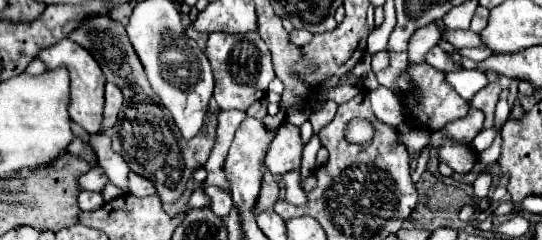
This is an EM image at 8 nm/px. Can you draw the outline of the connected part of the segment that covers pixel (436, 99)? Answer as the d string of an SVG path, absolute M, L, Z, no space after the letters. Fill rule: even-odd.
M408 64L406 68L410 80L412 80L412 90L404 94L402 106L404 106L404 122L412 128L424 128L430 132L438 132L444 128L444 124L454 122L460 118L460 96L454 92L454 88L444 82L446 74L440 70L430 68L428 64Z

